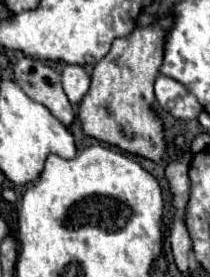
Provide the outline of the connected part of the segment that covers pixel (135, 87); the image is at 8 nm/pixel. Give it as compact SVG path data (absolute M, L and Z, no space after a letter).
M170 18L158 20L154 26L136 26L128 38L116 38L110 52L94 66L88 94L78 104L78 120L86 136L118 146L120 150L160 162L166 152L164 122L152 110L154 80L162 64L164 38Z

